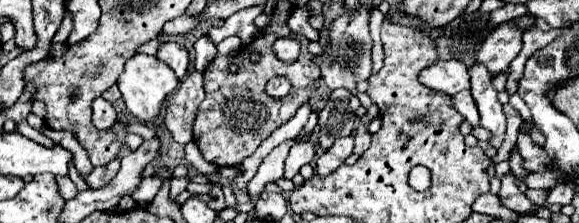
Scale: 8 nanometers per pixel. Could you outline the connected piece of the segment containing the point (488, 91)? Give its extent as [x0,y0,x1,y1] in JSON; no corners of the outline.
[469,65,505,149]

